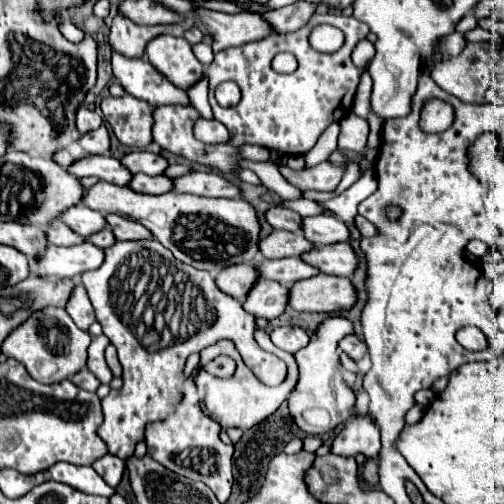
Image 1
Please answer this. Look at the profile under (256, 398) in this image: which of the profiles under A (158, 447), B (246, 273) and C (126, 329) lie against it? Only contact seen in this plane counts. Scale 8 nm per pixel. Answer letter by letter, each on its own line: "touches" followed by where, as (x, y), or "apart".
A: touches (202, 405)
B: apart
C: touches (247, 365)

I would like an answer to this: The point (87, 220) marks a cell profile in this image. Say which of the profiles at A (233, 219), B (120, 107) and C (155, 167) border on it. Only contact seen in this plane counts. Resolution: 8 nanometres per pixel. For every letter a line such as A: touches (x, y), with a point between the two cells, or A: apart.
A: touches (94, 208)
B: apart
C: apart

